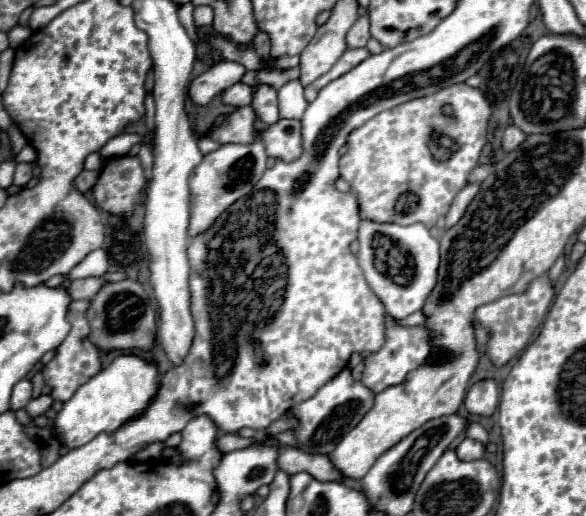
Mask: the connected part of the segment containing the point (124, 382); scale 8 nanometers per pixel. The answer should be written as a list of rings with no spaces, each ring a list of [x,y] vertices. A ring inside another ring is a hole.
[[[124,353],[116,357],[106,369],[102,369],[98,375],[94,375],[88,383],[84,383],[70,401],[66,401],[60,409],[60,413],[54,419],[54,431],[58,441],[68,447],[76,449],[84,443],[92,441],[98,433],[112,433],[120,425],[124,425],[128,419],[142,413],[150,399],[158,391],[158,369],[154,363],[148,363],[146,359]]]

